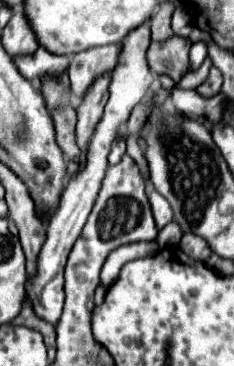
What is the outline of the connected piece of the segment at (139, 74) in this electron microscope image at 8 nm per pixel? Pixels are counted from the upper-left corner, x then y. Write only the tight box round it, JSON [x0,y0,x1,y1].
[26,23,154,325]

